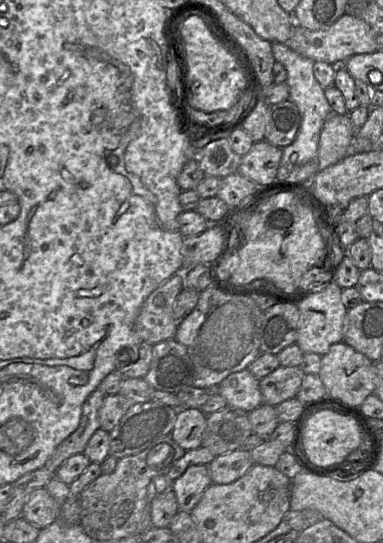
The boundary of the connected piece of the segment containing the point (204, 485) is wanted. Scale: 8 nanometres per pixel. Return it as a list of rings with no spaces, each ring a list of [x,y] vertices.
[[[192,465],[172,482],[179,510],[191,512],[212,484],[208,465]]]

